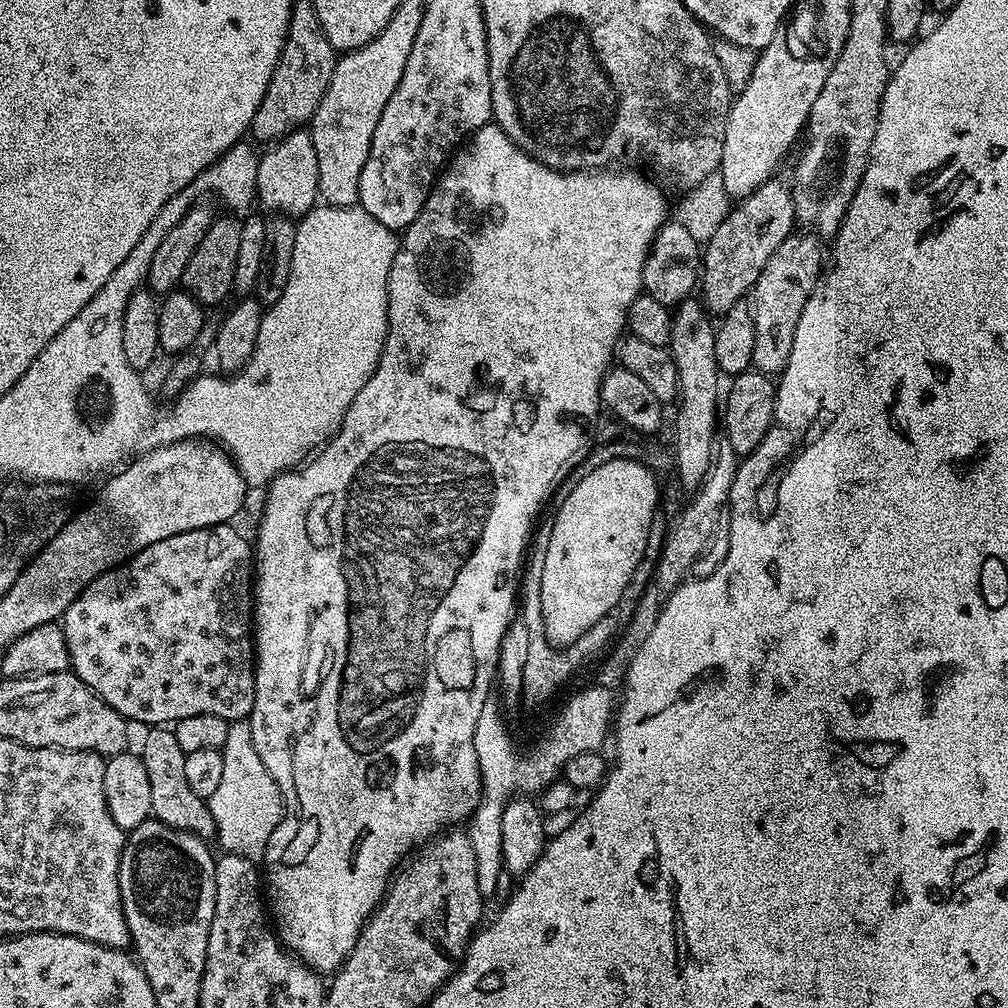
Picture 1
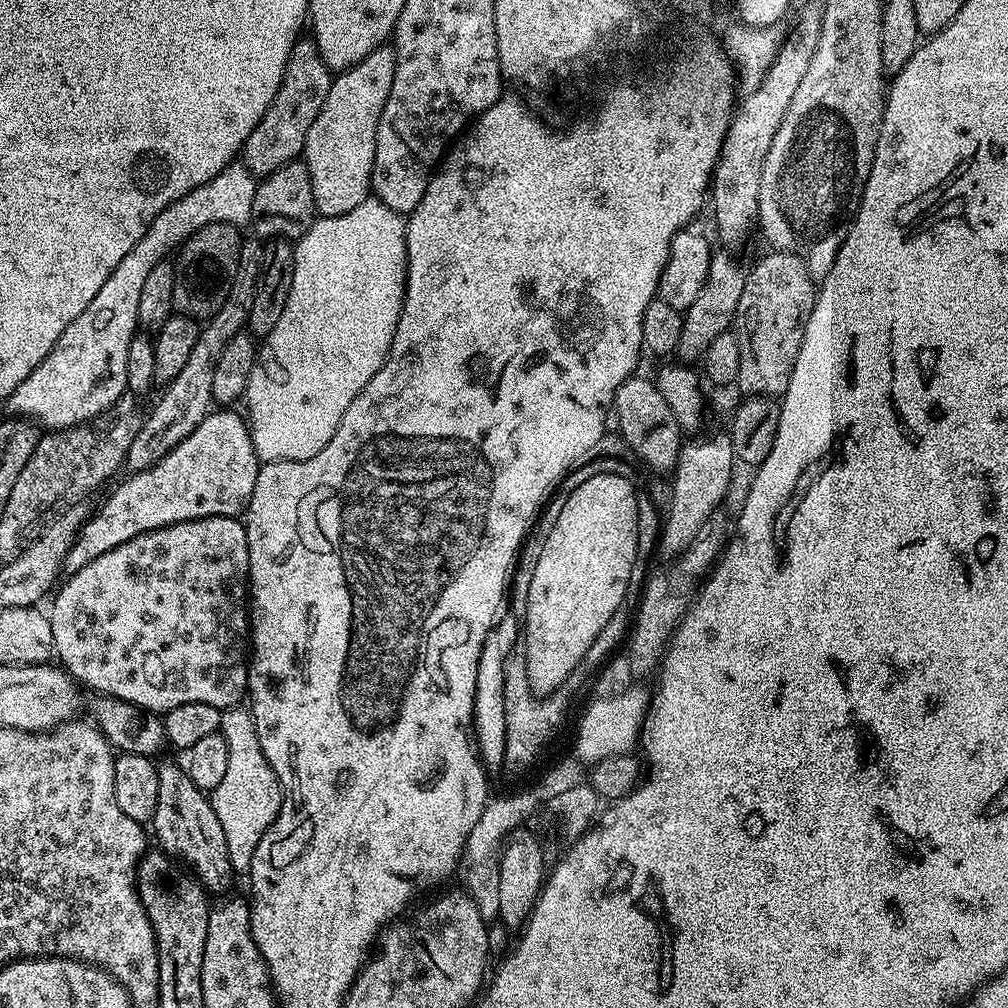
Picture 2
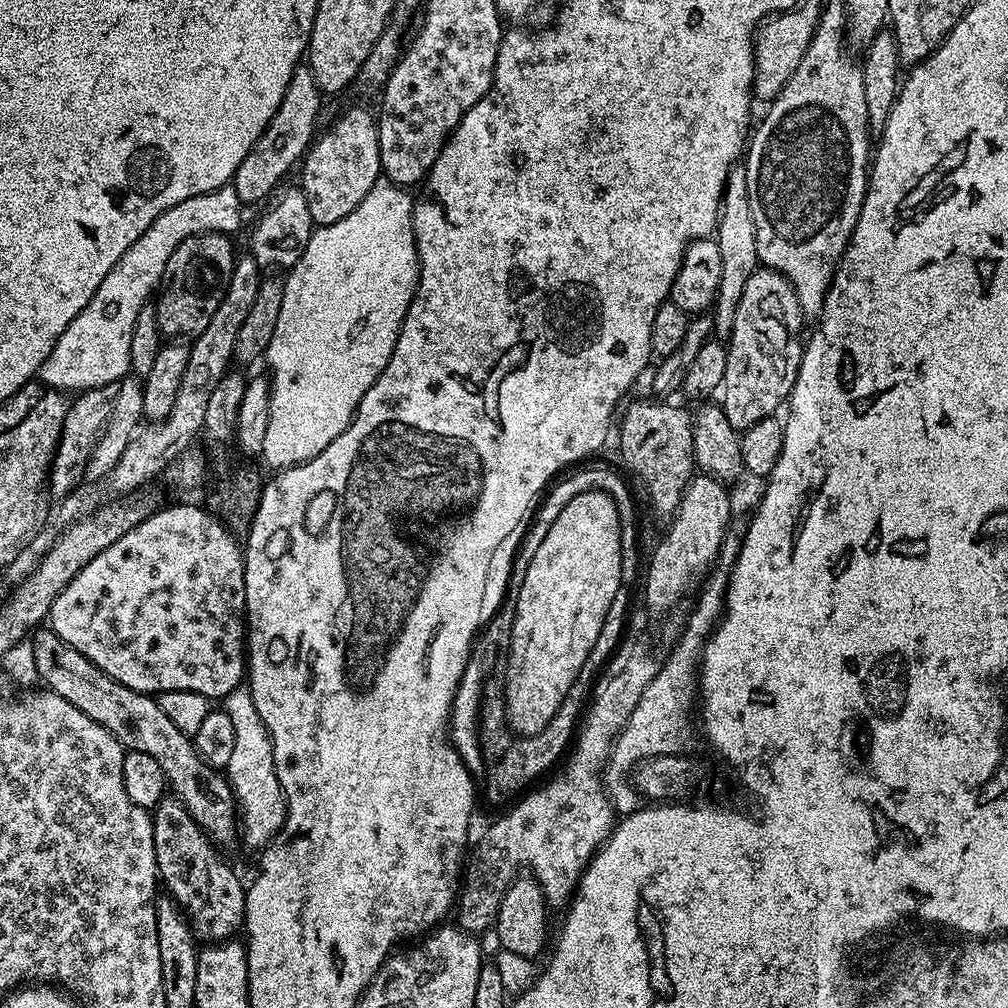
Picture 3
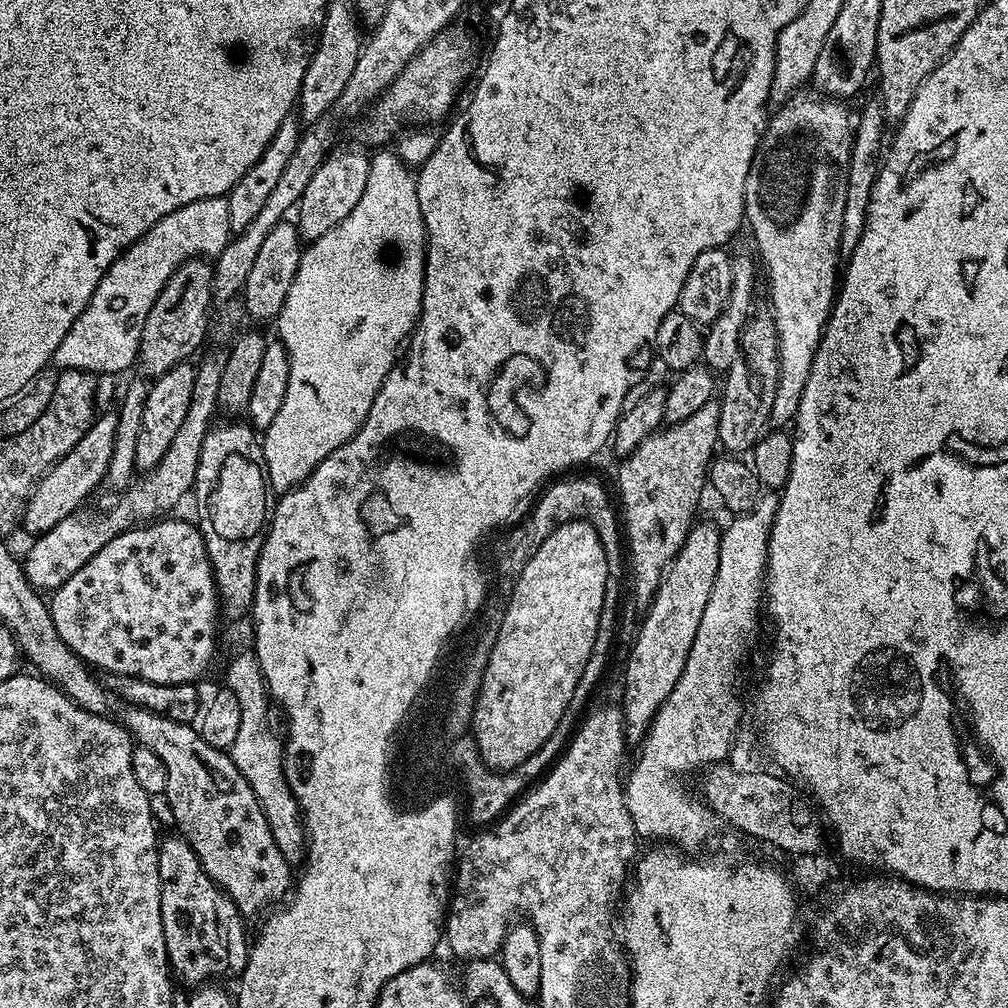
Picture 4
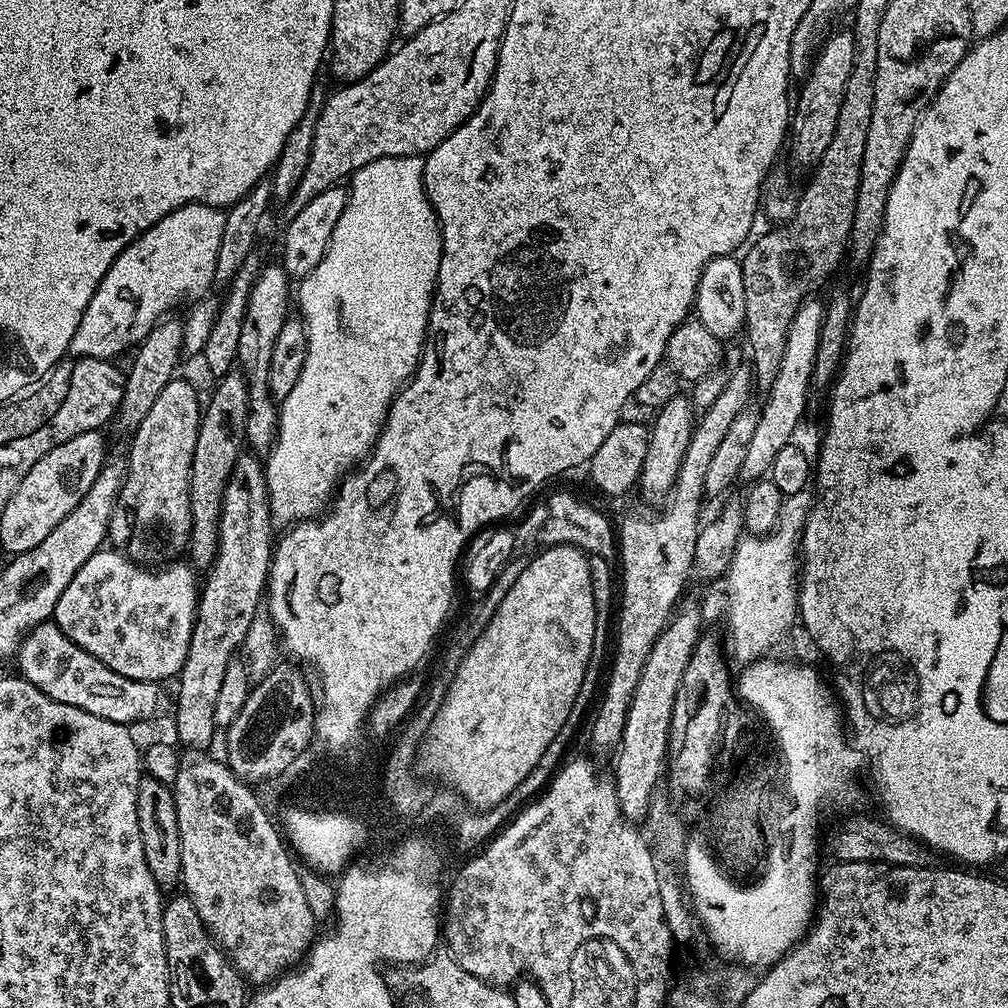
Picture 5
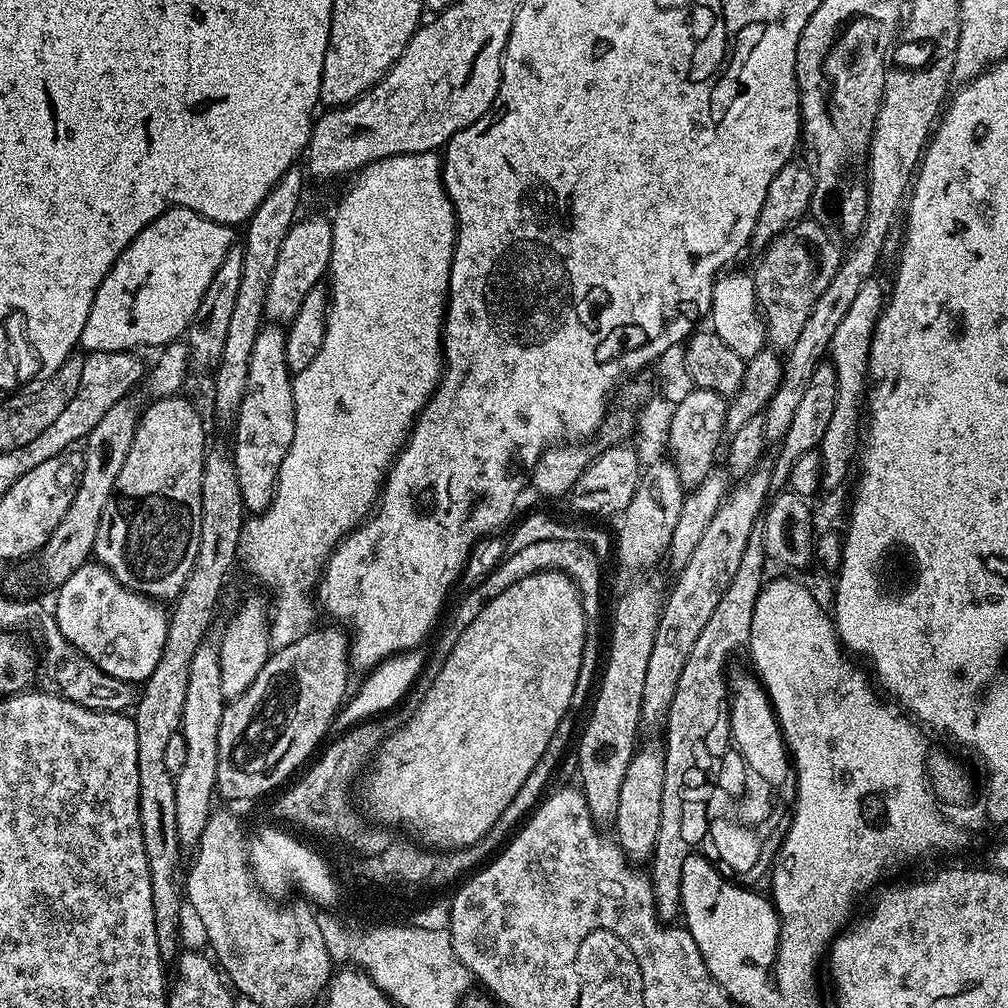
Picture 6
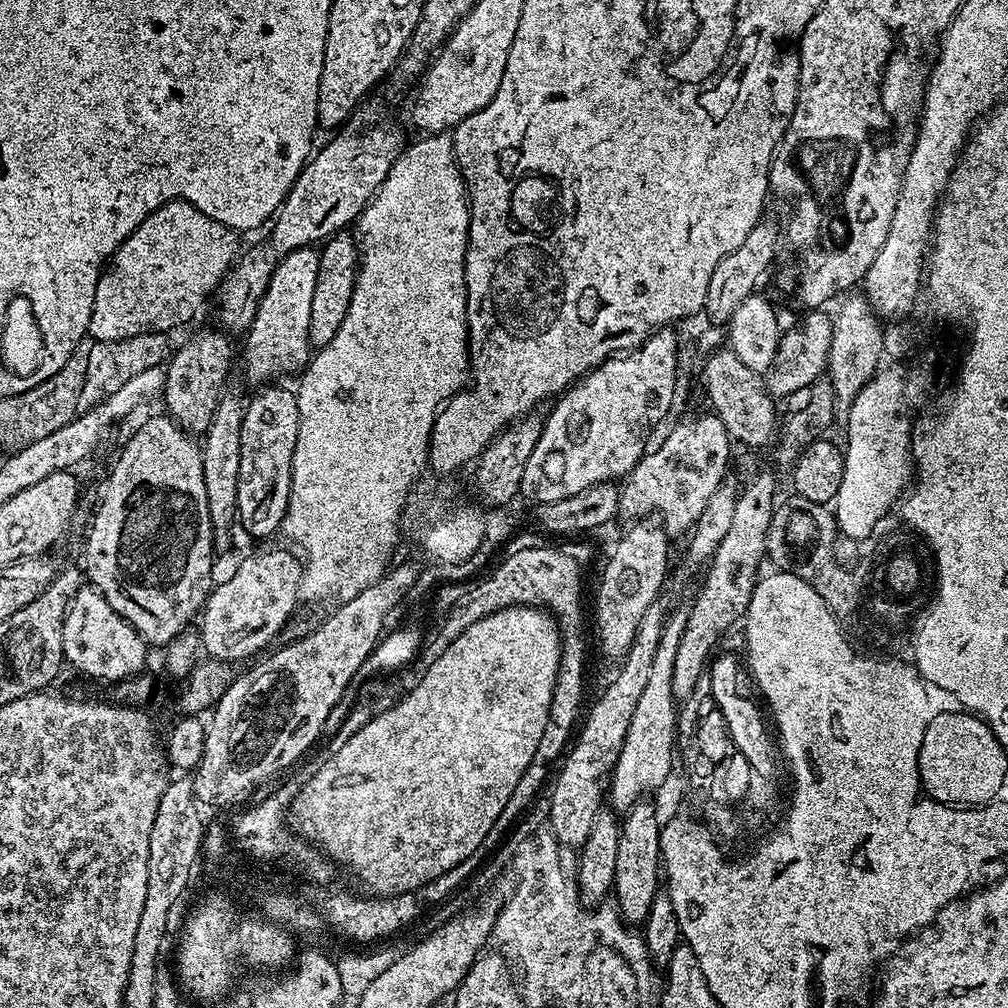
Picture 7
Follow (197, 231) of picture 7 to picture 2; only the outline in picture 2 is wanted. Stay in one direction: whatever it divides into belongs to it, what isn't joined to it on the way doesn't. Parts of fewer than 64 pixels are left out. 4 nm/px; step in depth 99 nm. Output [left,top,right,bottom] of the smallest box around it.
[6,162,250,430]

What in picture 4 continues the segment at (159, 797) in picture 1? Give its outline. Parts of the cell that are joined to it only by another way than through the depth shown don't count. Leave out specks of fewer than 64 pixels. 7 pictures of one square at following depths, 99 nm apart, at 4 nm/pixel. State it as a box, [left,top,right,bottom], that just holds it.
[159,834,250,986]

